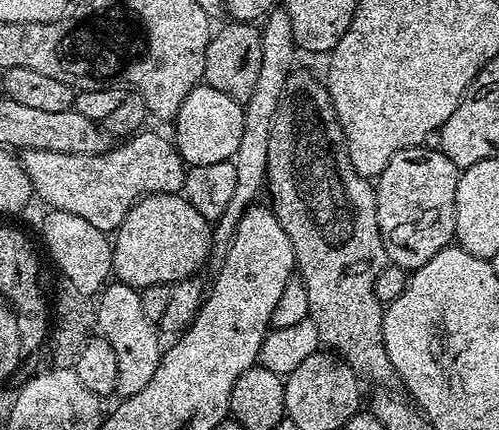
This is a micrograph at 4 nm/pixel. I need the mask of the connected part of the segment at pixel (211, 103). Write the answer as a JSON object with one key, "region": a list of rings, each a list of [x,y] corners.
{"region":[[[201,83],[189,91],[173,122],[175,150],[183,156],[184,165],[190,167],[232,160],[241,144],[243,114],[244,106],[240,102],[211,85]]]}

